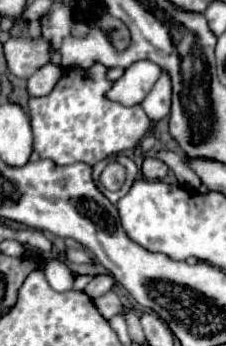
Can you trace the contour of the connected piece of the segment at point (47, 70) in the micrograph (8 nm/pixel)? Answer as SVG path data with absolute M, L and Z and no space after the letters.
M45 65L43 69L39 69L35 75L29 77L29 93L35 95L35 97L43 97L45 93L49 93L53 89L53 85L57 83L57 77L61 77L61 67L59 65Z

